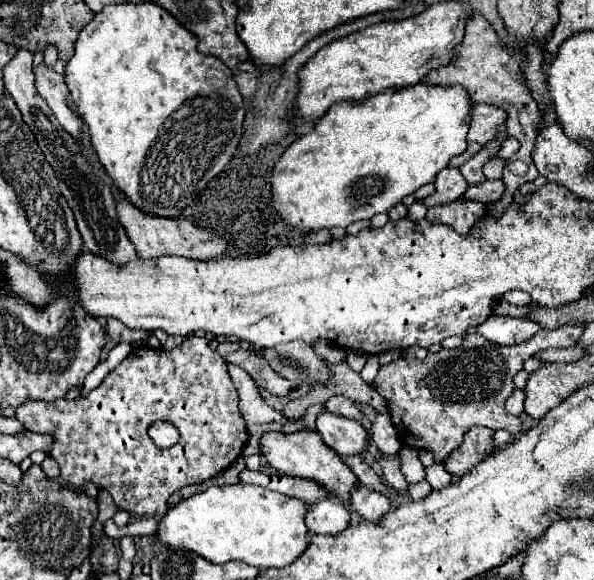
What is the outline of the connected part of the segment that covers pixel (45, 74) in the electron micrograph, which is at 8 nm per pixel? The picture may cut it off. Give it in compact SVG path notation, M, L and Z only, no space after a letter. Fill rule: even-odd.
M41 63L35 69L35 77L35 87L51 107L55 119L63 125L63 129L67 129L67 133L79 139L79 129L83 121L79 121L79 117L75 117L75 113L71 113L71 109L67 107L67 85L63 81L63 75L59 75L53 67Z

